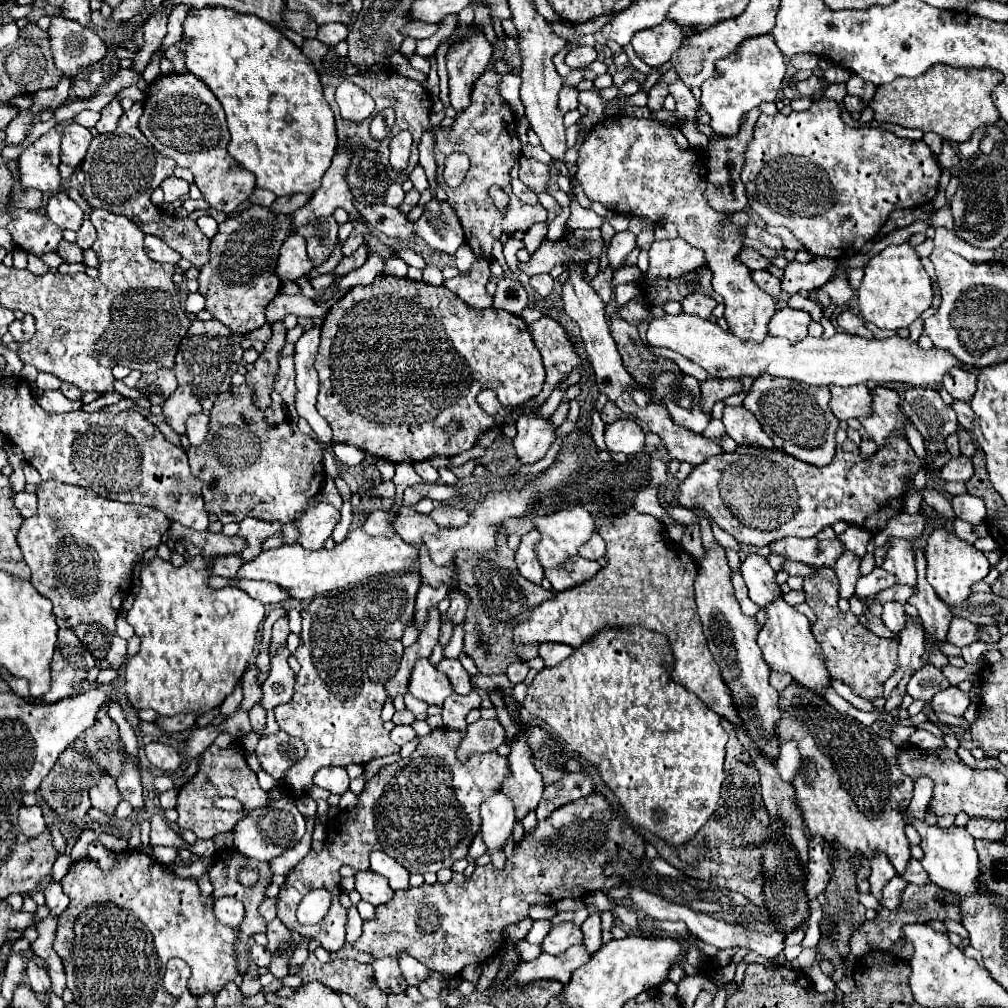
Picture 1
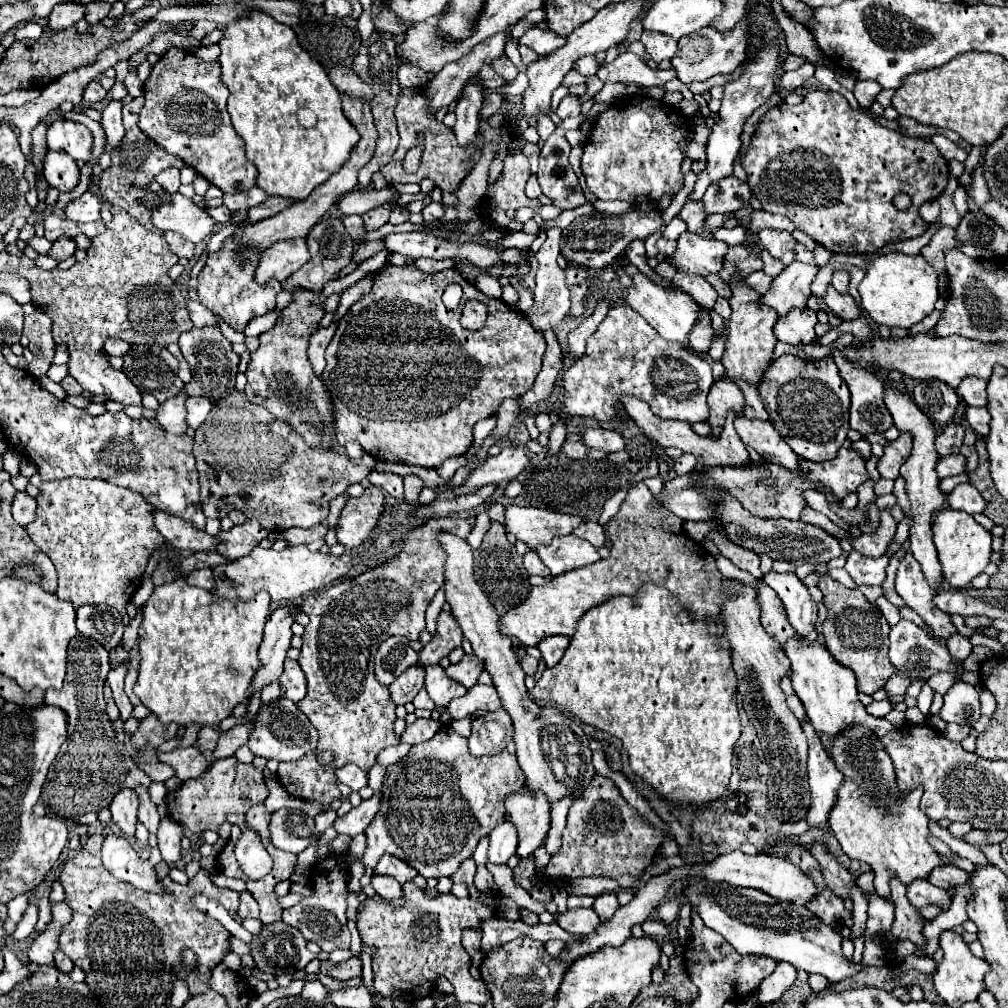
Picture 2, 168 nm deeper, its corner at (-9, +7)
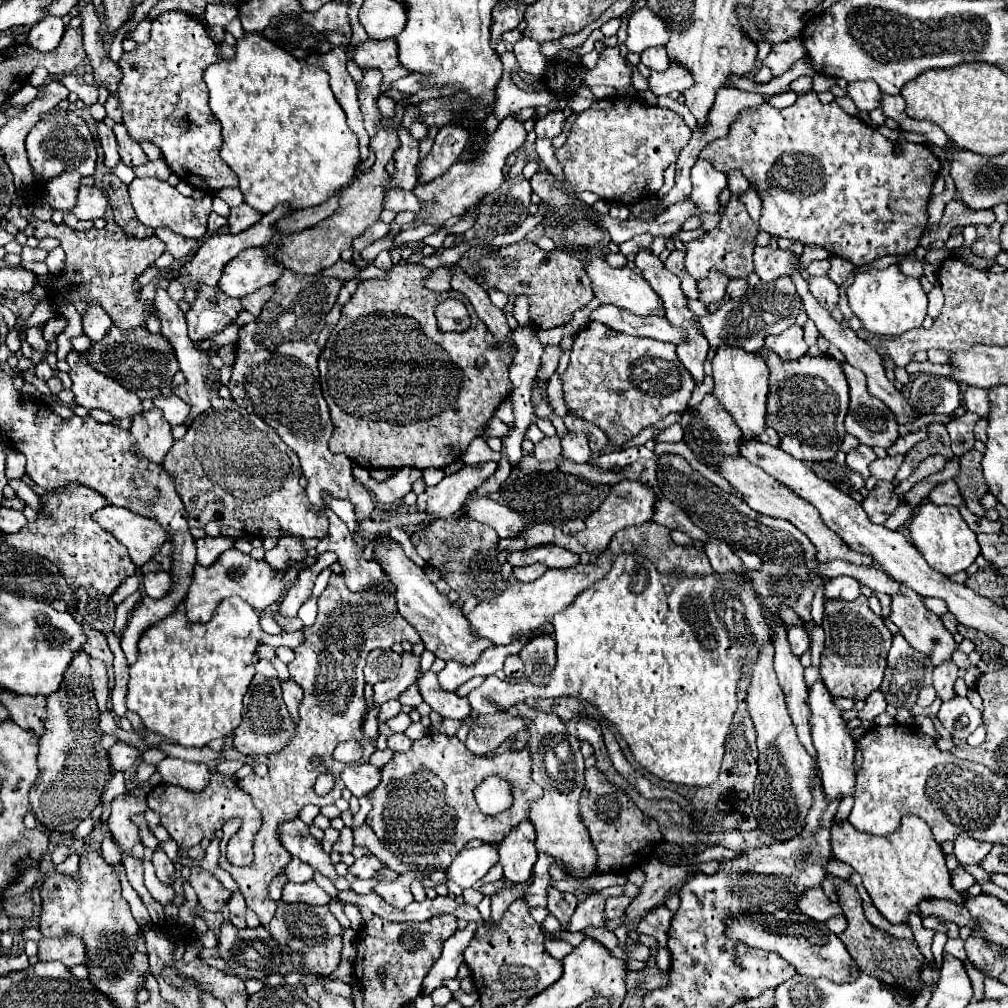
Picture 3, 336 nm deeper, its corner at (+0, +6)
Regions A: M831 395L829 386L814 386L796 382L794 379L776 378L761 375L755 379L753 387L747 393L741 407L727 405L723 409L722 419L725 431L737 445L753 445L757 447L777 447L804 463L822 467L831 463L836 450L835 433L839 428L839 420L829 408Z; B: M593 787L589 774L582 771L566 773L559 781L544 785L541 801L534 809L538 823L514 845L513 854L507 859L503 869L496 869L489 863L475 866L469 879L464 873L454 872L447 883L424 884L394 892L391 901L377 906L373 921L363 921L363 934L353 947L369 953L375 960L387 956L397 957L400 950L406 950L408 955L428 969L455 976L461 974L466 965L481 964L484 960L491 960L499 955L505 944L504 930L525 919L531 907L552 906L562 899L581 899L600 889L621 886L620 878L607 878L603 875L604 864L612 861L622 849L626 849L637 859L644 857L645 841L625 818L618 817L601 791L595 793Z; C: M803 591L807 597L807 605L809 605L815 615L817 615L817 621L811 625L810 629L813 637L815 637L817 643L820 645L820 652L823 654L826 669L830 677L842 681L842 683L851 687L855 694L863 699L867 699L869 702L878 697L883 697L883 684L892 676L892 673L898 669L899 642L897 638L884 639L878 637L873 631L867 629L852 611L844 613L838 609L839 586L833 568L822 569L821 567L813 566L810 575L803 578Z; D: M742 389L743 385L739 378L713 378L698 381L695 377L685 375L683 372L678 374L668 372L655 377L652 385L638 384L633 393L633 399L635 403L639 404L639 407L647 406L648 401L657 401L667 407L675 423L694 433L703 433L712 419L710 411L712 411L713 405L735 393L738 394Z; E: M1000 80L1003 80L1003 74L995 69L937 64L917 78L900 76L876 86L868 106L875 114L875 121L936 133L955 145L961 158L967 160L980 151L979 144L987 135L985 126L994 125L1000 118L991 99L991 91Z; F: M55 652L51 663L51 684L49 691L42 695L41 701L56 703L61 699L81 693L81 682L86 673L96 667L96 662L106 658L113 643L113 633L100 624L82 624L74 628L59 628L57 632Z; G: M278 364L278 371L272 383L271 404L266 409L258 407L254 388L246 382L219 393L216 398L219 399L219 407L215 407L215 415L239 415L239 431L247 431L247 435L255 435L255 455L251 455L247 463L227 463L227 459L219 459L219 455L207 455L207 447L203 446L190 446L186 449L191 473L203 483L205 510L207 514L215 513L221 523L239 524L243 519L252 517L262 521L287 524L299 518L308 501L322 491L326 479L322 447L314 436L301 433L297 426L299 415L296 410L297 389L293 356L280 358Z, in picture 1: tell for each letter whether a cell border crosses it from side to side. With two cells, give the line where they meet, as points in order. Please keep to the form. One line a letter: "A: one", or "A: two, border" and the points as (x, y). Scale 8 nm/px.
A: two, border (743, 404), (758, 421), (760, 427), (771, 439), (774, 446)
B: two, border (593, 792), (562, 804), (544, 818), (538, 820)
C: one
D: two, border (700, 381), (698, 403), (704, 411), (709, 413)
E: two, border (984, 126), (979, 126), (967, 140), (960, 142), (956, 146)
F: two, border (72, 628), (71, 630), (78, 640), (96, 661)
G: one

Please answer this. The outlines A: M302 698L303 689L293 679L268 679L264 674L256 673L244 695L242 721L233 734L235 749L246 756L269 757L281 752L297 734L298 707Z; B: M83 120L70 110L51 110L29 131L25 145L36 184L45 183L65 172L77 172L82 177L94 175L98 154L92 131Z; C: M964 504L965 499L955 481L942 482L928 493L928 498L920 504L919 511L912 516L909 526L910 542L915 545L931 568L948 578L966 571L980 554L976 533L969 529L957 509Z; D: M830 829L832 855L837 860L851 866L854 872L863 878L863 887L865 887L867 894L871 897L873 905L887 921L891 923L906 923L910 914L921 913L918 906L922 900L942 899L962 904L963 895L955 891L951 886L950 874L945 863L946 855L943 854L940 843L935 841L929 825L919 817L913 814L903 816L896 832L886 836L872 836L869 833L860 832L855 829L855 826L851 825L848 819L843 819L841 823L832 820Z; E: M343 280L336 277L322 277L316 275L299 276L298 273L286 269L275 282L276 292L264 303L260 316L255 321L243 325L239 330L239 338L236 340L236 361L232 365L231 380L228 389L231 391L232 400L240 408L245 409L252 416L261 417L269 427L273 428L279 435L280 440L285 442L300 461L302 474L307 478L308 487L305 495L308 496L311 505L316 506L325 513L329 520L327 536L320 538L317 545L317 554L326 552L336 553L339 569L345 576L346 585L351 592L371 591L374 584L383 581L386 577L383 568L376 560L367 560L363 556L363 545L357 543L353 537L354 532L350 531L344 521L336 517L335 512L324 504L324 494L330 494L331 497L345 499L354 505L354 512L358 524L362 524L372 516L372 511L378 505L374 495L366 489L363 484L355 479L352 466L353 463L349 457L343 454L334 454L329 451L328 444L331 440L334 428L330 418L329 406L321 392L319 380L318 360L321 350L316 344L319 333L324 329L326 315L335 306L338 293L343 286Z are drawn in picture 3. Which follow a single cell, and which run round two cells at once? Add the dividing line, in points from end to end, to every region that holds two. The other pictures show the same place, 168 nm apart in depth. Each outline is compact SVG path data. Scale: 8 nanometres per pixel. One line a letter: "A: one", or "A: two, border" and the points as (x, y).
A: two, border (281, 681), (279, 683), (283, 704), (287, 712), (296, 721)
B: one
C: two, border (927, 499), (936, 504), (952, 505), (956, 508)
D: one
E: one

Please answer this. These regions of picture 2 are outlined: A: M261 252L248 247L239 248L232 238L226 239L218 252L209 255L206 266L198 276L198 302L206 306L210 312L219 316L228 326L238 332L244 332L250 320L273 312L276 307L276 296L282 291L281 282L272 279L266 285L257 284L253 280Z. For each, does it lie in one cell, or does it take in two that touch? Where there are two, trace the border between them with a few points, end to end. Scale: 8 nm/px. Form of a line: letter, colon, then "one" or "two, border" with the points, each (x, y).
A: one

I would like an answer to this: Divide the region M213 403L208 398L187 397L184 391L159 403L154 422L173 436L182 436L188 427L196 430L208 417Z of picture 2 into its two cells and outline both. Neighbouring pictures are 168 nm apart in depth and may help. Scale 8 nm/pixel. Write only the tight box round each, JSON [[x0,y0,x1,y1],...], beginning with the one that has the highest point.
[[153,391,189,436],[185,397,213,430]]

